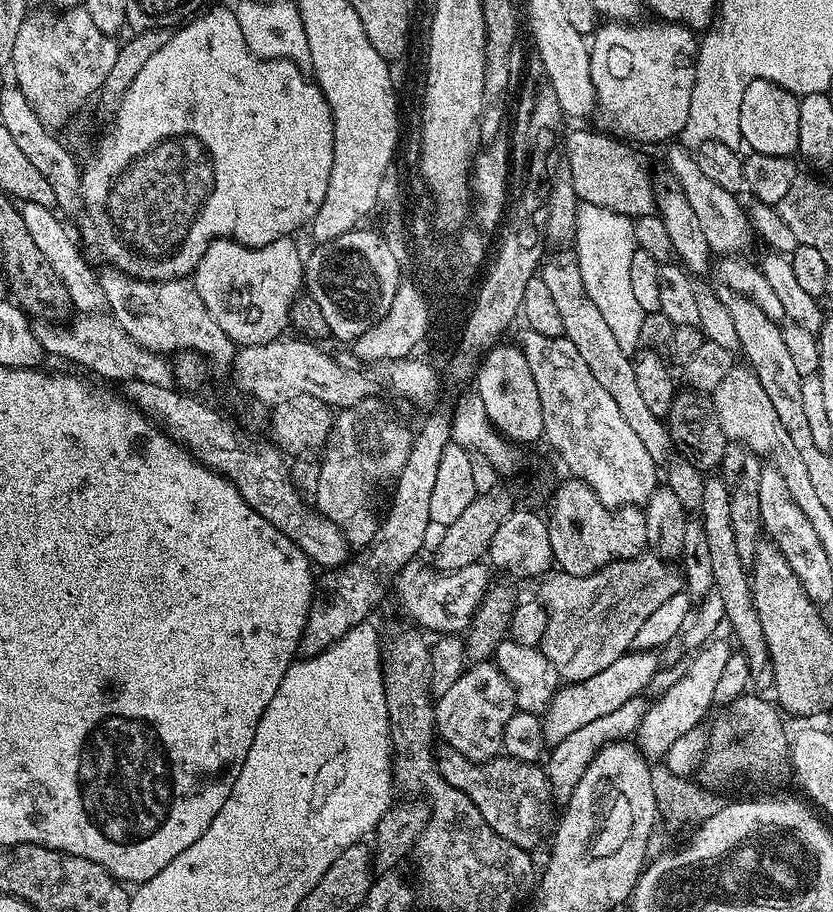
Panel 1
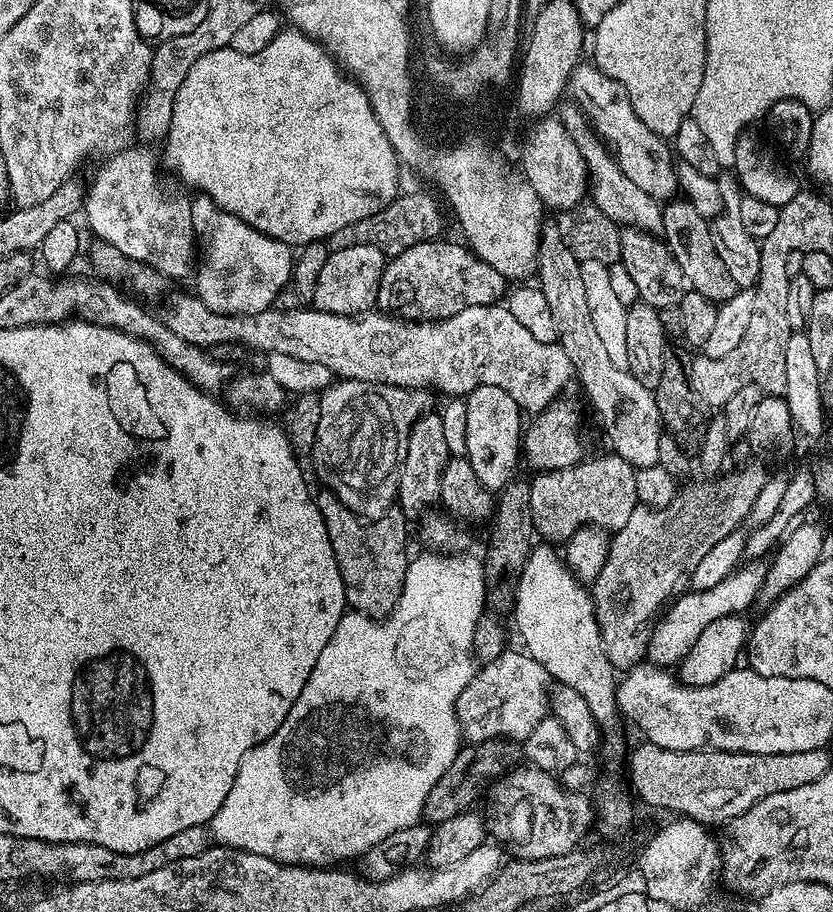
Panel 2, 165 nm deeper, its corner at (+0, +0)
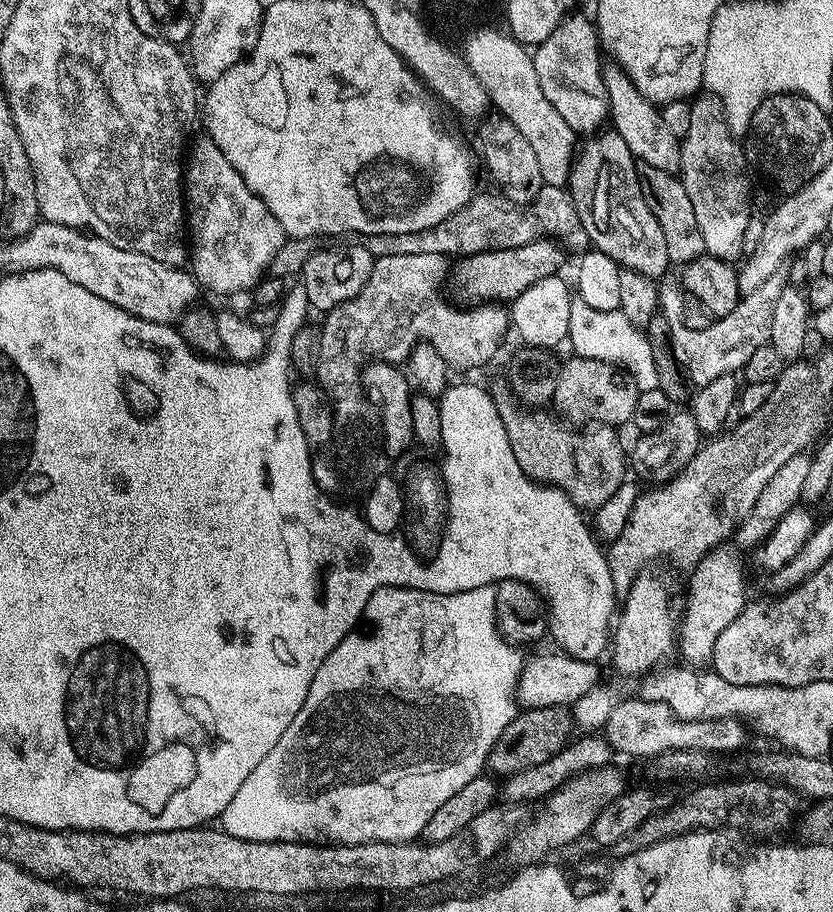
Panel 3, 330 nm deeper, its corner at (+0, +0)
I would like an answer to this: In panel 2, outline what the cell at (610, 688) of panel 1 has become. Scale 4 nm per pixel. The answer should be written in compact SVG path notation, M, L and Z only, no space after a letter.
M751 559L745 564L724 578L717 586L704 591L691 589L678 600L671 601L670 607L659 617L658 623L653 627L652 639L648 641L646 656L651 663L665 670L679 665L684 656L690 654L690 648L701 637L702 630L705 630L710 622L747 613L747 608L752 604L755 605L769 565L763 559Z

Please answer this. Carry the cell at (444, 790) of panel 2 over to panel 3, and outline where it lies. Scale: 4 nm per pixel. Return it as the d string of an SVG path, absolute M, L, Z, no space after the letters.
M567 707L563 708L524 708L506 726L502 738L494 744L494 750L488 755L487 767L496 778L507 778L518 774L518 770L530 770L530 766L538 766L554 758L554 754L568 747L573 739L573 716Z

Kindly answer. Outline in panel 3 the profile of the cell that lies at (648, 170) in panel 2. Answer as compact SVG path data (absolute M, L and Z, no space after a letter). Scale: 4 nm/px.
M569 14L564 17L559 27L553 30L541 44L535 45L533 62L538 72L539 85L546 94L546 99L562 114L563 121L572 127L577 134L595 134L605 127L609 119L608 95L604 85L604 70L602 67L602 48L598 43L596 25L584 16Z

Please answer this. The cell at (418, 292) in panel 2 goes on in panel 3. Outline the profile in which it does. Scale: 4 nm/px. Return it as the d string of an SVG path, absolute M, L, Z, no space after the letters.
M549 237L535 238L530 243L512 249L489 250L476 253L473 256L466 256L464 272L468 275L468 285L461 290L461 301L464 302L511 302L528 289L534 282L540 282L542 278L557 275L562 269L561 266L566 256L565 249L554 239Z

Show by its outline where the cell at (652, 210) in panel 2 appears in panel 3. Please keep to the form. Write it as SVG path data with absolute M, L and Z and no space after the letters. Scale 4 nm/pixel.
M480 28L465 38L462 55L470 70L474 70L478 82L482 82L491 107L513 123L528 139L537 157L544 183L566 186L571 176L578 136L573 128L563 121L562 114L547 101L546 94L539 85L533 53L507 31L495 32L492 28Z

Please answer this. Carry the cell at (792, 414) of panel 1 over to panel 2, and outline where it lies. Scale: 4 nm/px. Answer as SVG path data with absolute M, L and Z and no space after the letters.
M673 198L663 205L662 226L663 239L666 241L670 254L674 254L674 262L682 266L682 274L690 285L691 291L702 294L702 298L710 298L717 306L724 301L734 298L737 292L734 278L730 278L730 270L726 262L722 262L718 236L712 233L713 225L689 200Z

